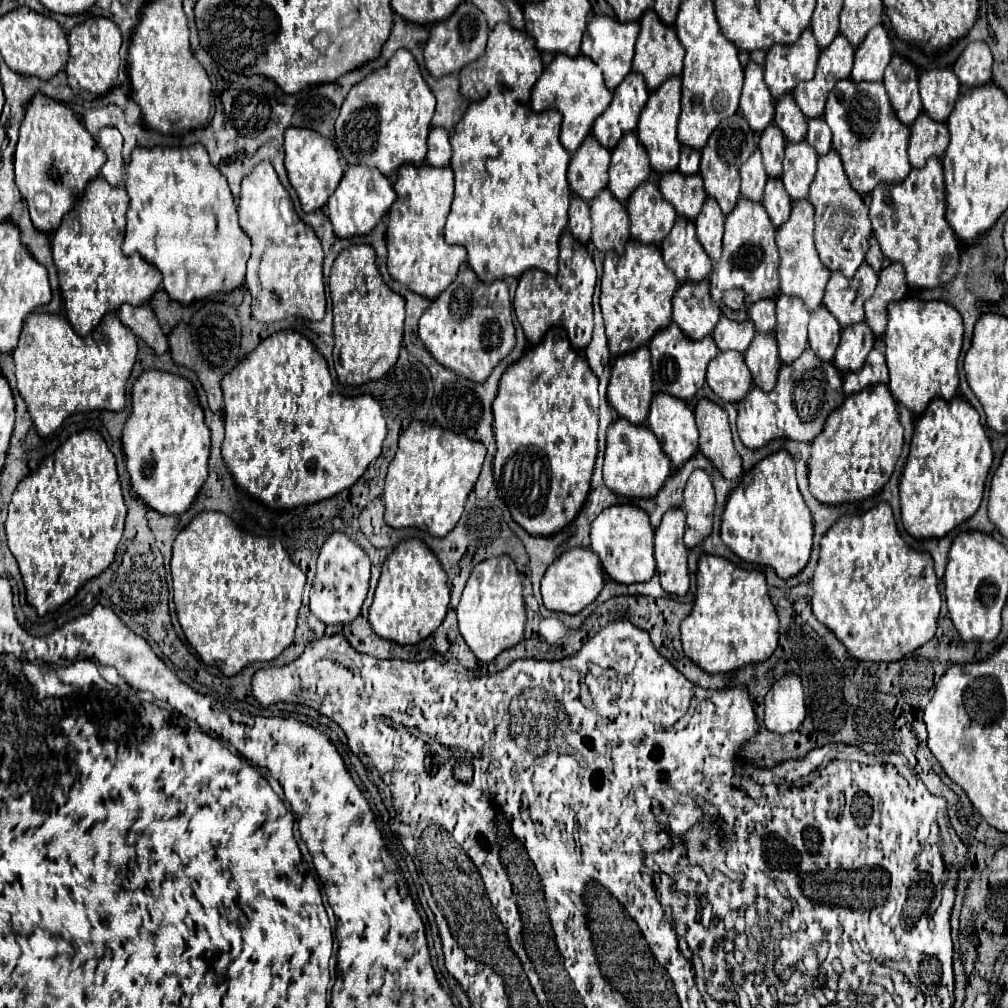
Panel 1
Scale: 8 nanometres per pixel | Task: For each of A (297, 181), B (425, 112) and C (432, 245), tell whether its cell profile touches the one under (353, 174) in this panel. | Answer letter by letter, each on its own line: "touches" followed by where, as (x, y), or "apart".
A: touches (335, 188)
B: touches (369, 167)
C: touches (394, 201)

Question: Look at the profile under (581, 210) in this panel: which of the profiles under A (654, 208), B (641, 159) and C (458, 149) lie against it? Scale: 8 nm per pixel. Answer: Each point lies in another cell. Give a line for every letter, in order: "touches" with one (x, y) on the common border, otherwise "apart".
A: apart
B: apart
C: touches (568, 211)

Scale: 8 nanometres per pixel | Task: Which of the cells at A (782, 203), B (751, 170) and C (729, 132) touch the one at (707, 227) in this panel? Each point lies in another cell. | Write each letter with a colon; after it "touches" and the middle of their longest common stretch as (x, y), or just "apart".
A: apart
B: apart
C: touches (717, 203)

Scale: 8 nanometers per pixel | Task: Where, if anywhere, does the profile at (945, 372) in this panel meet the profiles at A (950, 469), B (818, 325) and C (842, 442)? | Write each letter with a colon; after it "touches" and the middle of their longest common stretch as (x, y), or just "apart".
A: touches (932, 401)
B: apart
C: touches (891, 394)

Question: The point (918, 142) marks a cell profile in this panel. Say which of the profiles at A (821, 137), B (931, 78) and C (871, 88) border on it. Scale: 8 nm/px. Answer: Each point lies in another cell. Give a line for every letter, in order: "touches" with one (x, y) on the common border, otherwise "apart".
A: apart
B: touches (933, 118)
C: touches (907, 148)

